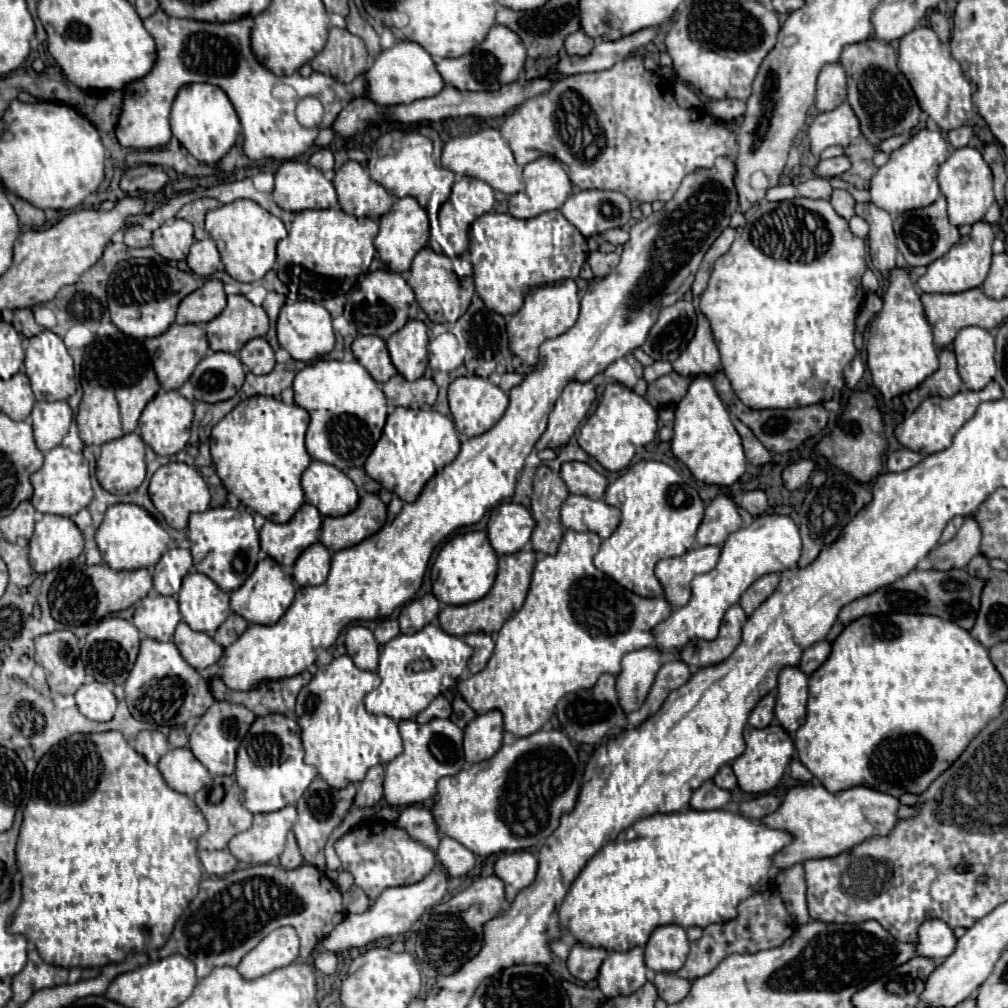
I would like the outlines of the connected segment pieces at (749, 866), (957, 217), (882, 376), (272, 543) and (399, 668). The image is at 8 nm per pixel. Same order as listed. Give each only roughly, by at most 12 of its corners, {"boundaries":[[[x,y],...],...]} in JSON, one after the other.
{"boundaries":[[[737,812],[639,820],[561,926],[631,950],[767,890],[787,830]],[[973,146],[939,170],[955,226],[983,220],[993,198],[991,168]],[[893,268],[869,324],[883,398],[917,388],[939,348],[909,268]],[[305,502],[285,524],[259,530],[261,548],[281,566],[319,540],[323,518]],[[427,624],[383,646],[372,714],[415,718],[471,646]]]}

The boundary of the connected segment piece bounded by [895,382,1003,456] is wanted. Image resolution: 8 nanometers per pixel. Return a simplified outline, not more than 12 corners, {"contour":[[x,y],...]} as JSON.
{"contour":[[997,382],[929,396],[895,434],[921,454],[951,446],[981,402],[1003,398]]}

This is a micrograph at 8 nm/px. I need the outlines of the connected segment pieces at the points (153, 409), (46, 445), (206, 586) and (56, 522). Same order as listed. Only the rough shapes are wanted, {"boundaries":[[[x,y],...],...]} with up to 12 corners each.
{"boundaries":[[[159,390],[139,418],[139,434],[159,456],[189,440],[193,404]],[[35,402],[31,412],[41,452],[61,444],[73,420],[71,406]],[[209,576],[183,578],[179,608],[191,630],[213,634],[231,612]],[[45,514],[29,542],[43,574],[83,552],[71,518]]]}

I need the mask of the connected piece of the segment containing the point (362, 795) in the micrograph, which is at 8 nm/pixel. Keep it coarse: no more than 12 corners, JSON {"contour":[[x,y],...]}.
{"contour":[[373,766],[357,788],[355,806],[383,798],[383,766]]}

